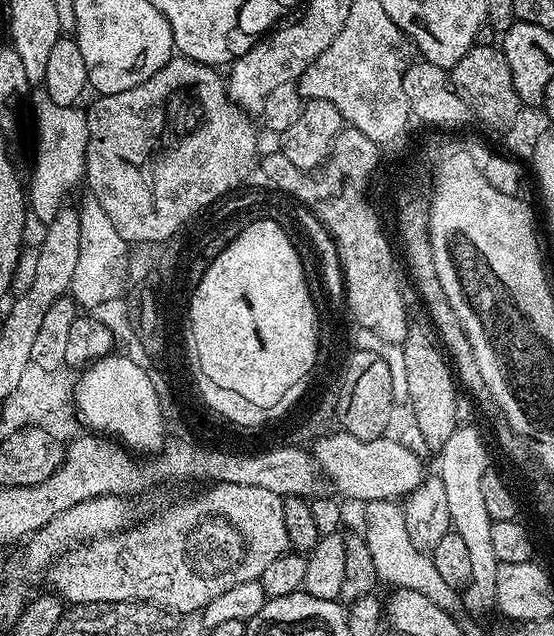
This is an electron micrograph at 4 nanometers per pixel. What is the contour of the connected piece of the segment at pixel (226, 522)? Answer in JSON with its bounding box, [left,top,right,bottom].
[46,484,289,614]

